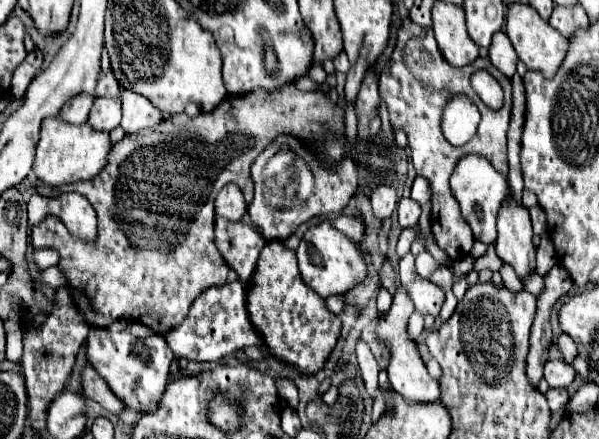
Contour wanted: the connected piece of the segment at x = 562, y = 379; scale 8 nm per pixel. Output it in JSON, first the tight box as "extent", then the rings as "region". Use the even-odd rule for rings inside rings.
{"extent":[543,361,575,387],"region":[[[547,361],[543,377],[547,379],[549,387],[569,387],[575,377],[575,371],[565,361]]]}

